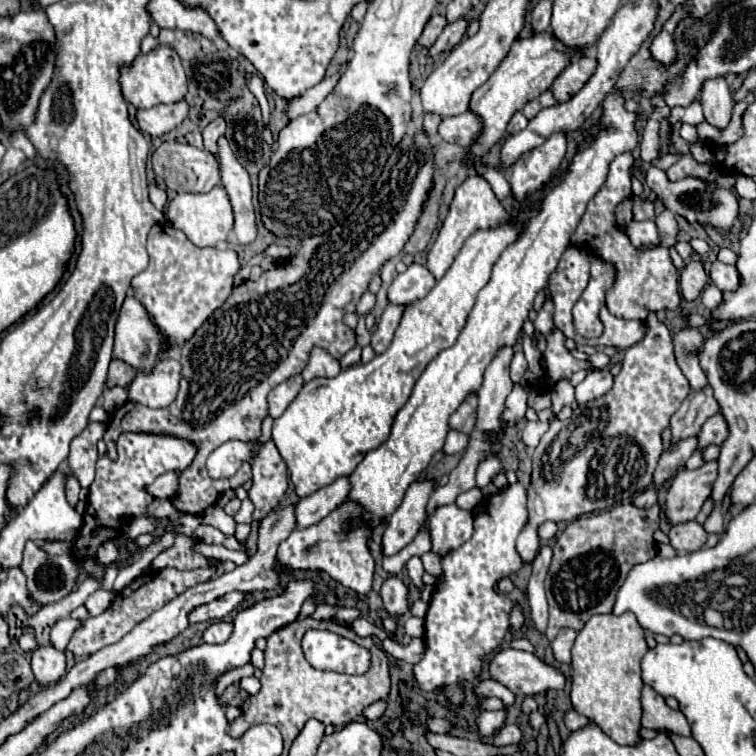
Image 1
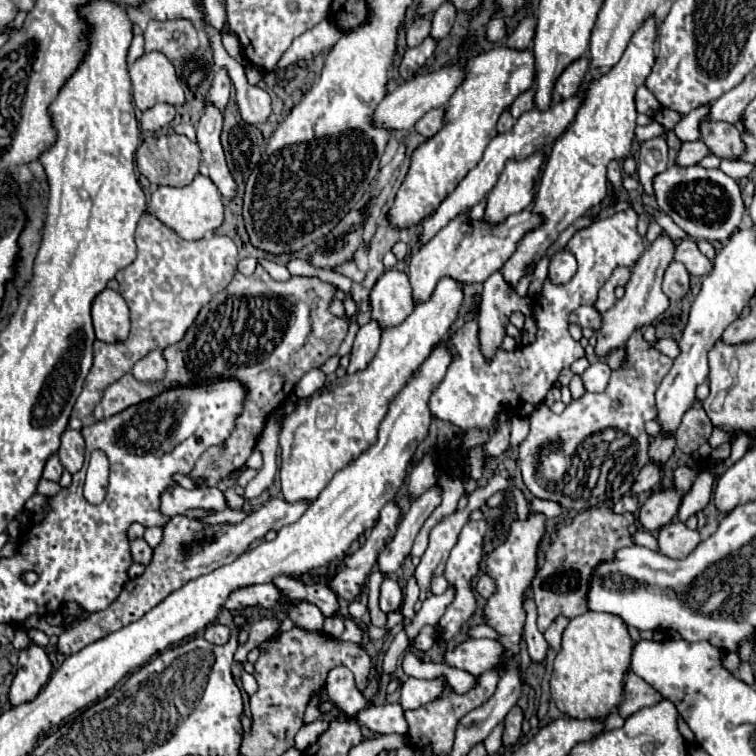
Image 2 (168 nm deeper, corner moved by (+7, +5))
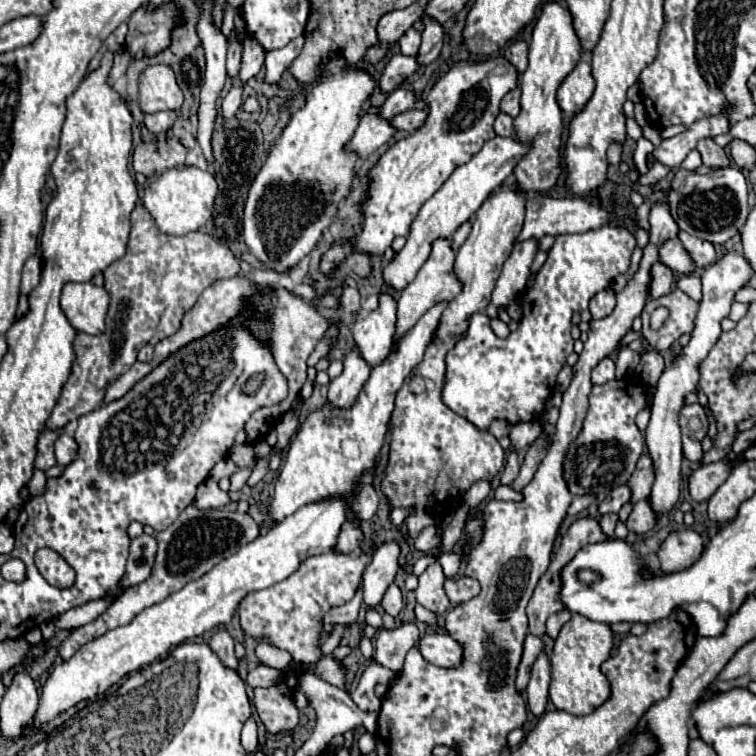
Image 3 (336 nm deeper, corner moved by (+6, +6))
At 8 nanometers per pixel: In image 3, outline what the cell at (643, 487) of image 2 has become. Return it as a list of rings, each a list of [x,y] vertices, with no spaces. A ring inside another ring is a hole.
[[[618,486],[618,488],[614,488],[606,498],[604,498],[604,502],[600,504],[600,508],[598,508],[598,512],[600,514],[608,514],[608,512],[618,512],[626,502],[630,500],[630,486]]]

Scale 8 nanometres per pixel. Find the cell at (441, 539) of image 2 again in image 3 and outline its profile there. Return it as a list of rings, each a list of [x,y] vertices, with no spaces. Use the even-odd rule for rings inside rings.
[[[436,556],[436,562],[430,564],[424,574],[418,578],[418,588],[416,588],[416,600],[418,604],[422,604],[424,608],[436,612],[436,614],[442,614],[448,610],[450,606],[450,600],[448,596],[444,594],[444,572],[442,572],[442,566],[438,562],[438,556]]]

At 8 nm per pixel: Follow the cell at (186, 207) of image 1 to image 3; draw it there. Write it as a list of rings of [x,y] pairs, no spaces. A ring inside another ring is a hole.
[[[182,166],[166,170],[158,180],[150,182],[144,190],[142,202],[162,232],[172,236],[184,236],[202,228],[212,218],[216,196],[218,184],[210,172],[204,172],[194,166]]]

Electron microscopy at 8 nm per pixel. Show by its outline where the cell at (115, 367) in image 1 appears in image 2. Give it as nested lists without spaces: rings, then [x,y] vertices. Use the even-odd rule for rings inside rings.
[[[151,213],[141,215],[135,243],[137,259],[115,275],[119,281],[119,293],[123,291],[123,299],[131,311],[129,337],[119,343],[93,341],[93,365],[83,383],[83,391],[73,405],[71,417],[87,419],[101,401],[105,387],[129,373],[137,359],[153,349],[163,349],[181,341],[201,307],[229,285],[237,269],[237,245],[229,237],[211,235],[199,241],[185,241]]]

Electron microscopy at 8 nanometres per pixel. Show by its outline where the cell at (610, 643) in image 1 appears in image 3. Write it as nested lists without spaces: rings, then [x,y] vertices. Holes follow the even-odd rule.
[[[572,614],[570,622],[562,626],[554,652],[552,652],[552,682],[550,682],[550,700],[558,710],[566,710],[574,716],[590,714],[598,706],[602,706],[612,690],[608,678],[602,674],[600,666],[606,662],[606,658],[612,656],[614,648],[614,632],[604,622],[588,620],[582,614]]]

